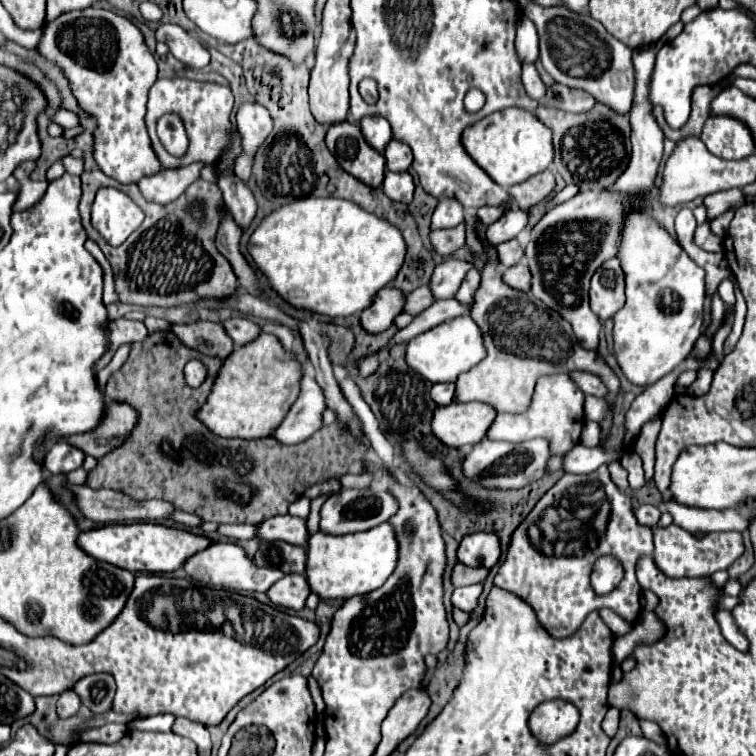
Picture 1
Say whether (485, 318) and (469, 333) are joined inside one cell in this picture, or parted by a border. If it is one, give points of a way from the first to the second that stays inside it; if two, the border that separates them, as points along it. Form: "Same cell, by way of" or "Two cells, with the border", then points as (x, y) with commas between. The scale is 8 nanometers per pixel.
Two cells, with the border (455, 383), (461, 373), (470, 371), (485, 358), (485, 348), (480, 327), (472, 320), (469, 313)

